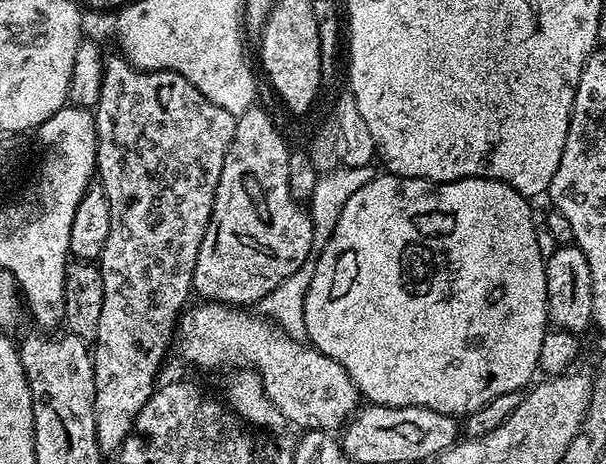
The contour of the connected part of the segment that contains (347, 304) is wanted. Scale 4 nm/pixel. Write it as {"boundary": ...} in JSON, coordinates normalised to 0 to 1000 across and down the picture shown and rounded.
{"boundary":[[[640,371],[624,373],[573,440],[566,440],[566,457],[559,466],[559,483],[553,483],[553,500],[540,517],[540,526],[528,532],[525,552],[521,550],[517,565],[517,593],[513,612],[507,621],[503,640],[503,662],[500,664],[500,690],[503,692],[503,722],[515,746],[528,759],[538,763],[546,776],[558,780],[579,810],[579,819],[589,830],[589,847],[597,860],[607,862],[617,875],[696,875],[711,879],[718,888],[746,892],[749,897],[769,897],[781,884],[790,881],[820,853],[840,847],[845,841],[858,843],[861,836],[875,830],[873,813],[888,804],[889,791],[889,750],[896,741],[896,724],[903,709],[906,683],[903,681],[903,603],[899,601],[899,558],[889,547],[888,528],[884,526],[884,491],[888,481],[880,474],[880,453],[875,438],[845,401],[835,392],[818,392],[815,384],[757,384],[754,392],[708,392],[701,384],[662,384],[657,375]]]}

